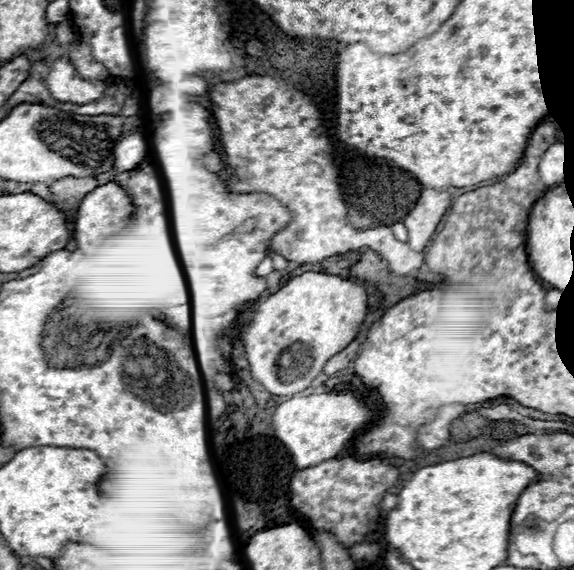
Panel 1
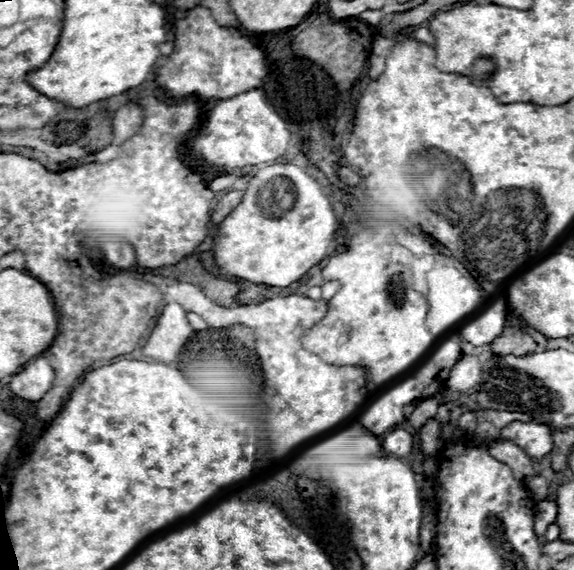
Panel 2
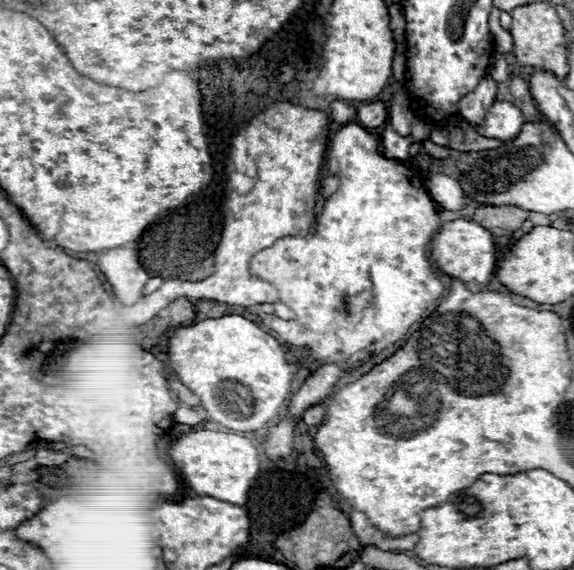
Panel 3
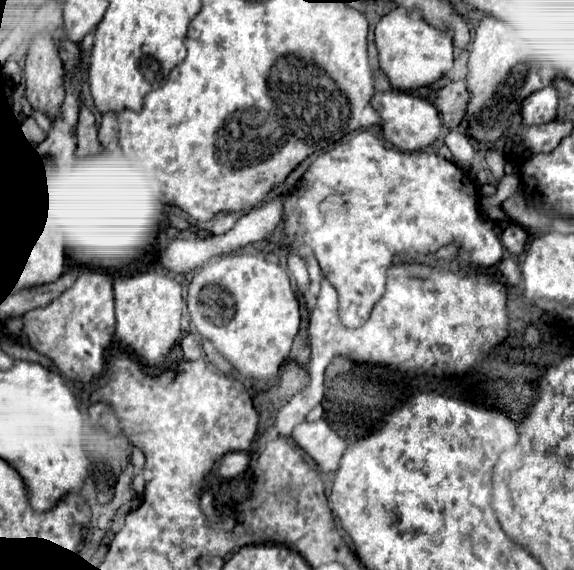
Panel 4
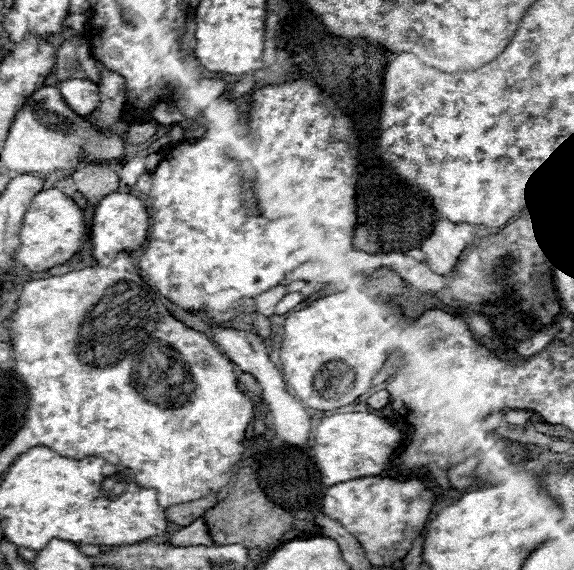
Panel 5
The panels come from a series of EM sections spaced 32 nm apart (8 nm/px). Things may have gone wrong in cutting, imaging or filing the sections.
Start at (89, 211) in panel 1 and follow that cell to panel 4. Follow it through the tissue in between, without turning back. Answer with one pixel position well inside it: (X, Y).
(409, 123)

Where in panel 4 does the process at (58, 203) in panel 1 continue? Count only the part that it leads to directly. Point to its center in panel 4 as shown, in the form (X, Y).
(451, 101)

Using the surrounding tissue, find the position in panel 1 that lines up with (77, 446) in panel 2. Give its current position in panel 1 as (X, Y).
(513, 100)

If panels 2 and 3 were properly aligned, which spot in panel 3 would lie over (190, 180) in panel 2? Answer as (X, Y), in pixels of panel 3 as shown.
(158, 422)

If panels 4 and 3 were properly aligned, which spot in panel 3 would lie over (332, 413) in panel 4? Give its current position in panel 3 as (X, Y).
(159, 266)

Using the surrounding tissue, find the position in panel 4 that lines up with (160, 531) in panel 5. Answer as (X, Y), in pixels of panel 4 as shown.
(97, 108)

